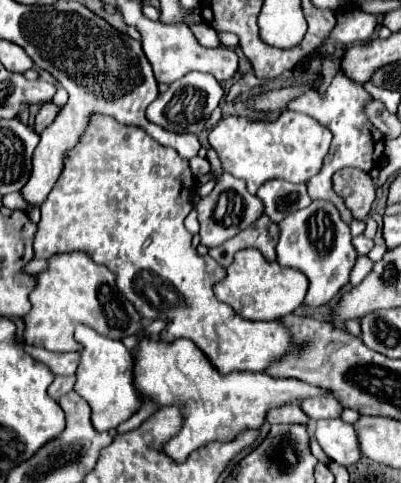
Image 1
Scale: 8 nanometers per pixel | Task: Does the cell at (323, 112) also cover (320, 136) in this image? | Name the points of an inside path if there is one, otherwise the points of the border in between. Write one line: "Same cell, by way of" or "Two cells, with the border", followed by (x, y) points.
Two cells, with the border (296, 111), (305, 112), (306, 115), (313, 117), (320, 125), (326, 126), (332, 132), (333, 139), (323, 164)

